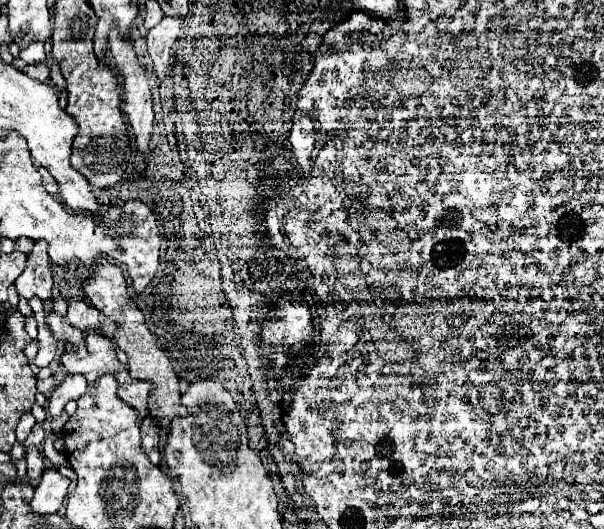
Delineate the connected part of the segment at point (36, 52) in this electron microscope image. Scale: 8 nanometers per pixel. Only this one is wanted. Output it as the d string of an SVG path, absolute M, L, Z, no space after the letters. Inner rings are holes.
M30 43L24 51L20 51L20 57L26 61L26 63L38 63L38 61L44 61L44 43Z

